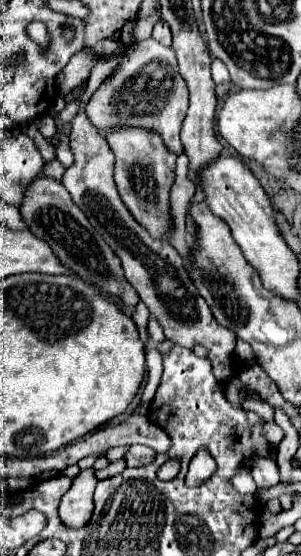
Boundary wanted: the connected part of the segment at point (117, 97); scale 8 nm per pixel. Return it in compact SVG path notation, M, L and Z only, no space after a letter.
M149 37L145 41L135 43L133 49L123 57L121 69L95 91L95 95L89 101L87 115L89 121L101 131L101 135L105 135L105 131L115 125L153 129L161 135L165 145L179 155L183 151L179 131L187 115L187 105L189 105L187 87L179 75L179 67L177 67L177 59L173 57L173 51L161 45L159 41L155 41L153 37Z

